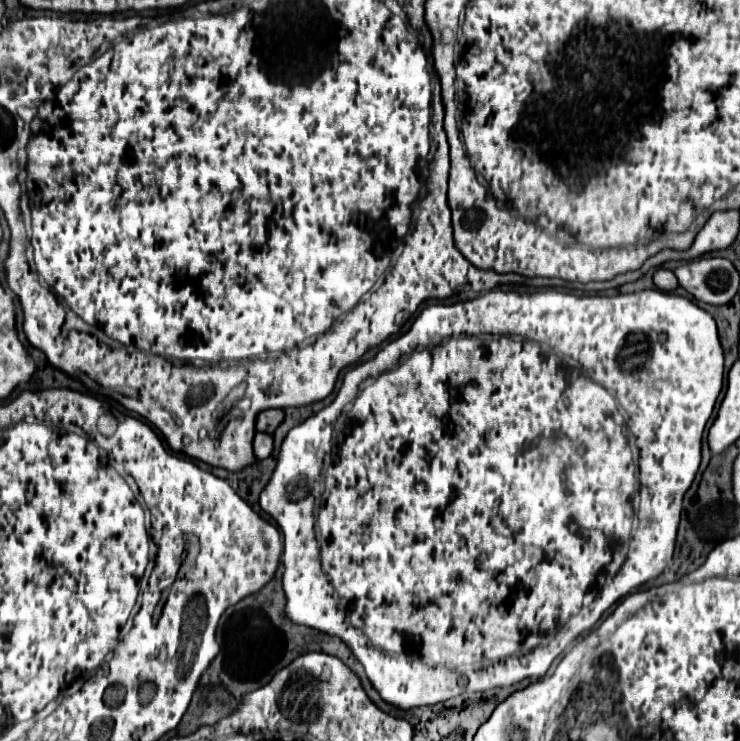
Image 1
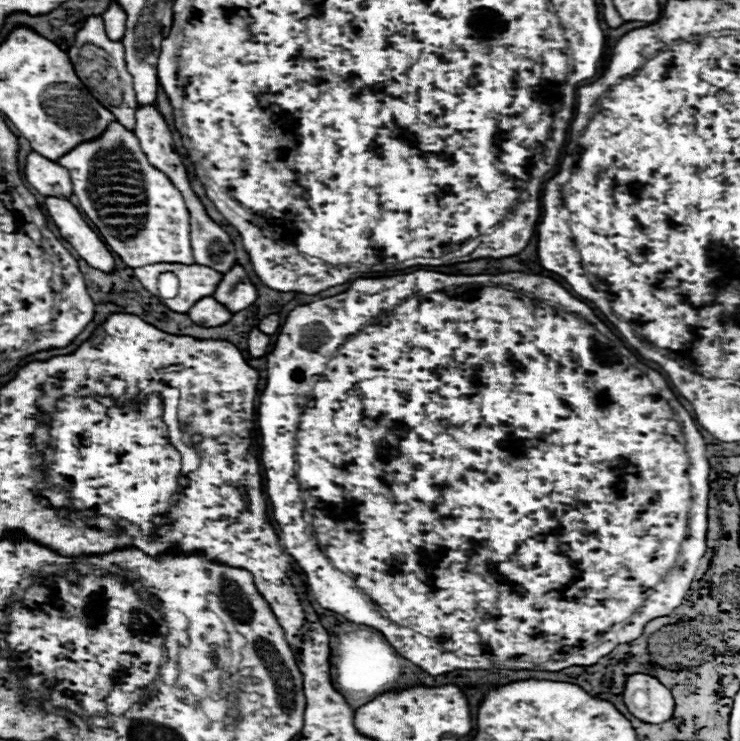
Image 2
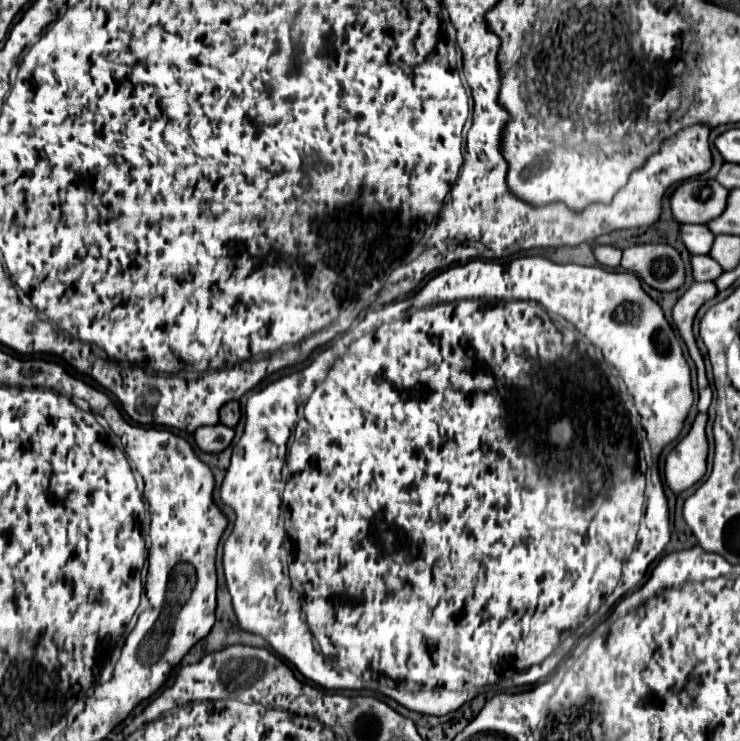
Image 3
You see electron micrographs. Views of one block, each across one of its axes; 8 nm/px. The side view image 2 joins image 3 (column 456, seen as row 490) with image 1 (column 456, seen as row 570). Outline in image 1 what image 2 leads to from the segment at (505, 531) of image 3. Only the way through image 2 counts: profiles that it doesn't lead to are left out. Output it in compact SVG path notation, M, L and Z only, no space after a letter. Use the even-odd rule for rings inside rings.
M545 288L527 293L510 289L488 292L458 304L430 304L422 310L412 328L382 348L374 360L351 367L335 400L316 416L310 416L306 422L292 428L284 438L276 470L260 496L260 506L276 520L284 536L282 584L286 592L286 616L296 624L306 624L342 638L362 662L372 686L386 702L408 710L414 706L438 704L466 690L482 692L496 686L510 686L524 678L540 678L548 672L554 658L582 632L568 626L574 616L584 610L576 620L590 630L604 610L644 582L656 578L672 560L682 496L698 472L702 434L724 380L724 352L718 340L718 328L706 310L676 294L642 290L610 297L604 291L603 295L580 294L568 289ZM546 344L552 344L554 352L548 350ZM574 360L578 364L574 364ZM582 370L598 384L584 376ZM366 380L372 384L360 390L360 384ZM600 384L604 384L604 388ZM610 392L614 396L610 396ZM318 498L320 506L316 516ZM632 520L638 520L640 524L630 538ZM626 540L630 540L626 560L606 582L612 552ZM368 640L372 646L368 646ZM512 656L514 662L504 662Z

